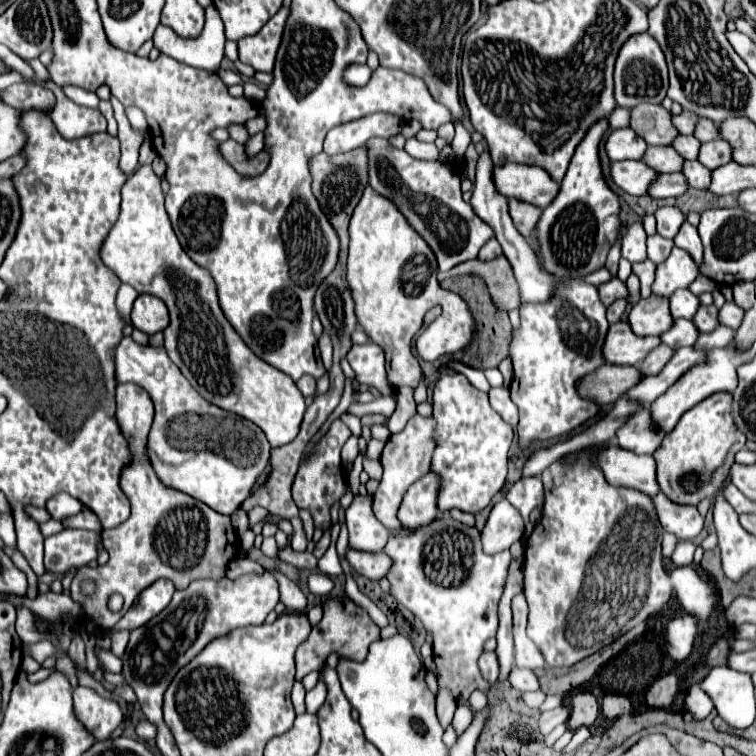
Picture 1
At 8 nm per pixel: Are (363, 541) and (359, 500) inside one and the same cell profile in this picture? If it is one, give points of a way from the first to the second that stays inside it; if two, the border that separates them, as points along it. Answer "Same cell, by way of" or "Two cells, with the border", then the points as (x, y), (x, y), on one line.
Same cell, by way of (364, 521)

